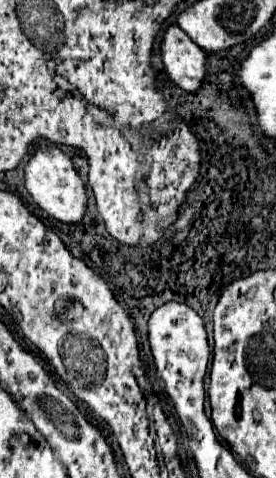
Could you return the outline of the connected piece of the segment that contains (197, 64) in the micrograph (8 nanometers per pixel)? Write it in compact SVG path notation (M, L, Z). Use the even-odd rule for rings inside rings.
M168 26L164 34L162 60L178 88L198 92L206 76L206 54L178 26Z

